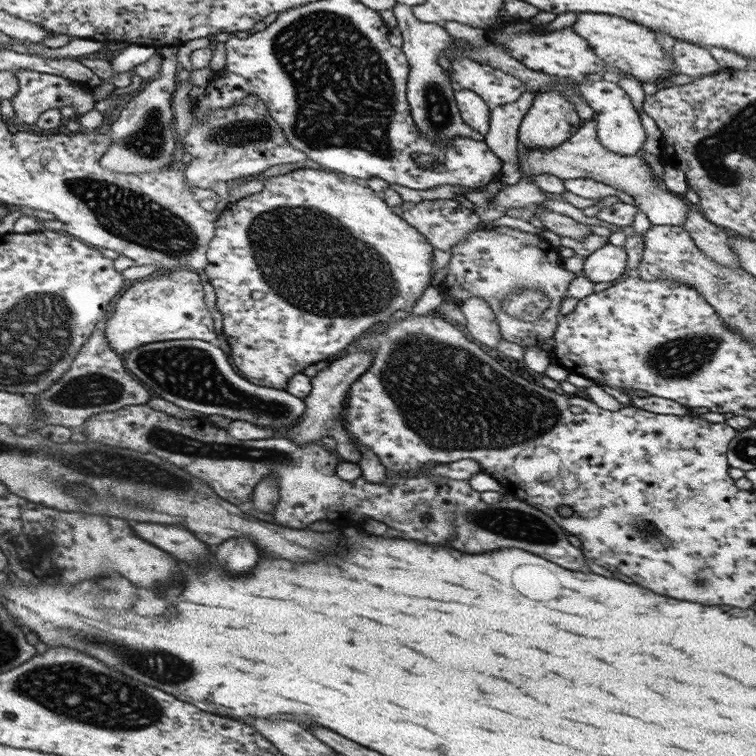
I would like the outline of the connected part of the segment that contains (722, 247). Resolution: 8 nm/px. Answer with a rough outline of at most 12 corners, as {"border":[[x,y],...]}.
{"border":[[689,201],[682,227],[719,266],[740,268],[727,231]]}

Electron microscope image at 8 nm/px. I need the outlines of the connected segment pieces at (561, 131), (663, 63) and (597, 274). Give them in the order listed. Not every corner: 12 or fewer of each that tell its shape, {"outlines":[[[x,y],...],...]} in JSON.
{"outlines":[[[536,92],[517,131],[525,148],[546,150],[584,120],[557,92]],[[579,12],[573,31],[605,63],[659,89],[679,74],[635,21]],[[607,242],[583,258],[580,272],[609,282],[625,272],[627,254]]]}

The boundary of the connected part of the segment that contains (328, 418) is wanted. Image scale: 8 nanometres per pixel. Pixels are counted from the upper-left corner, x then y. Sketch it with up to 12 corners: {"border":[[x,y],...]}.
{"border":[[373,348],[329,362],[309,378],[301,416],[281,431],[297,446],[336,442],[340,460],[361,453],[341,412]]}

